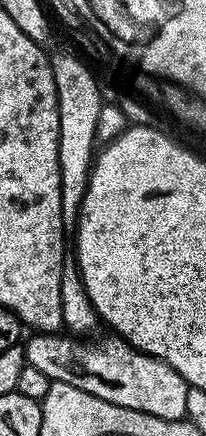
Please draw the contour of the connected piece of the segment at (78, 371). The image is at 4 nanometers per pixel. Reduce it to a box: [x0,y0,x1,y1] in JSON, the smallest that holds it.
[23,334,189,419]

